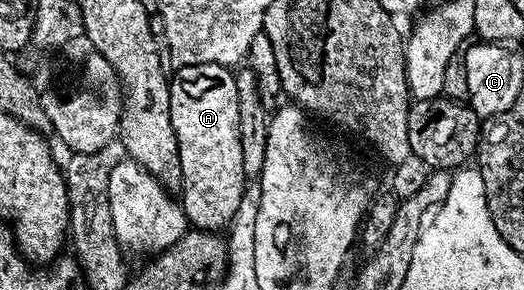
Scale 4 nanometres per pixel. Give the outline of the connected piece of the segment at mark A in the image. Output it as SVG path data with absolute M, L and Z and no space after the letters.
M217 63L181 65L174 72L175 77L173 73L170 78L169 107L181 155L183 213L196 229L223 231L223 228L238 215L239 208L243 205L243 192L249 188L245 167L241 167L241 127L235 73L228 66Z

